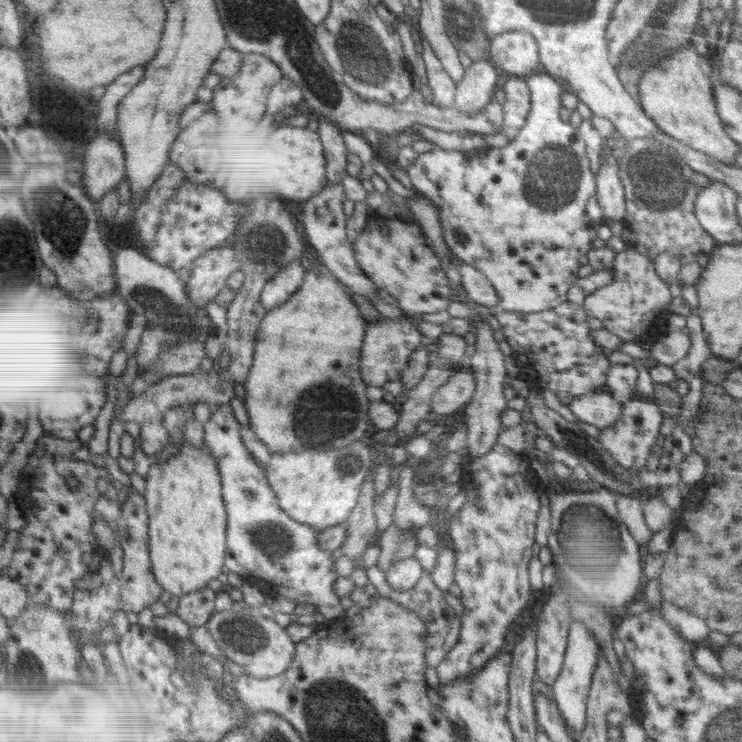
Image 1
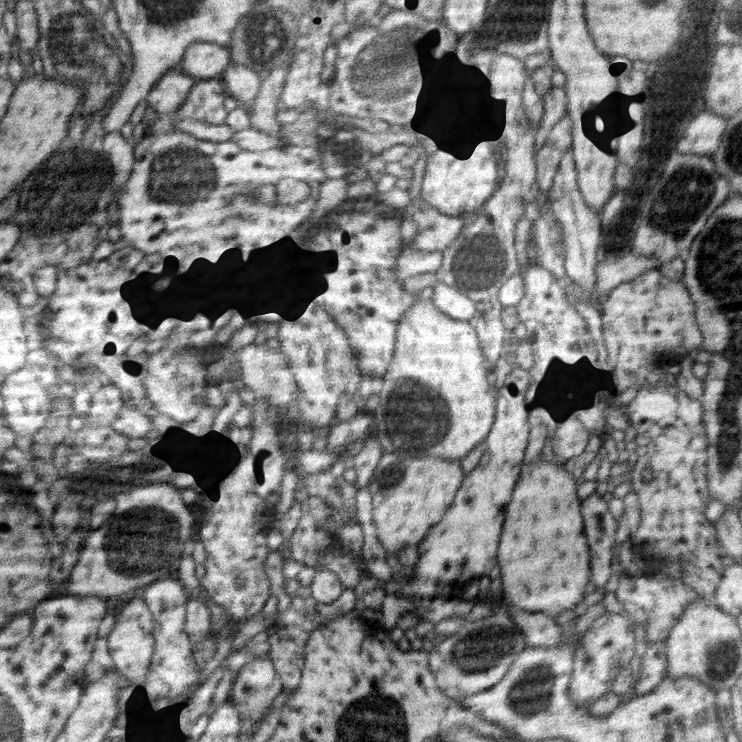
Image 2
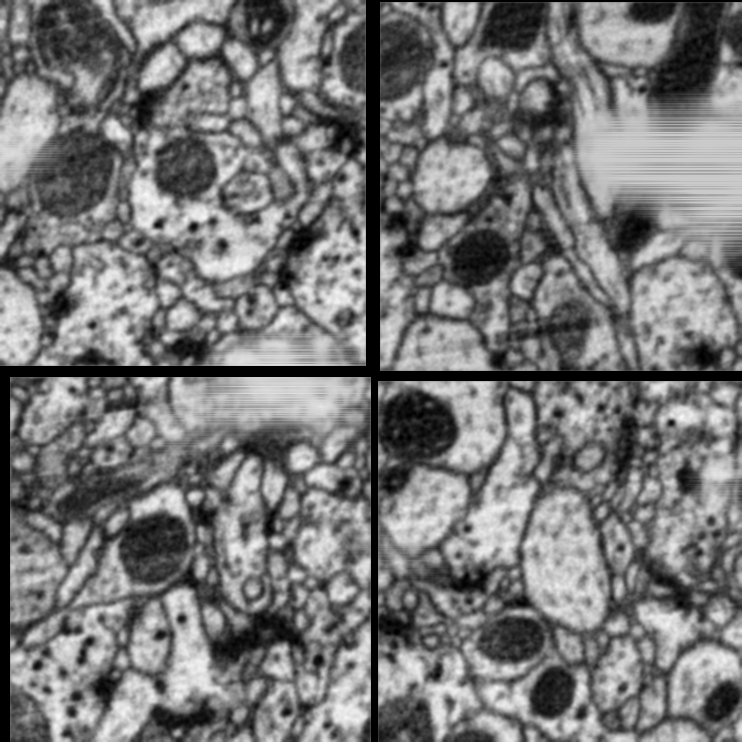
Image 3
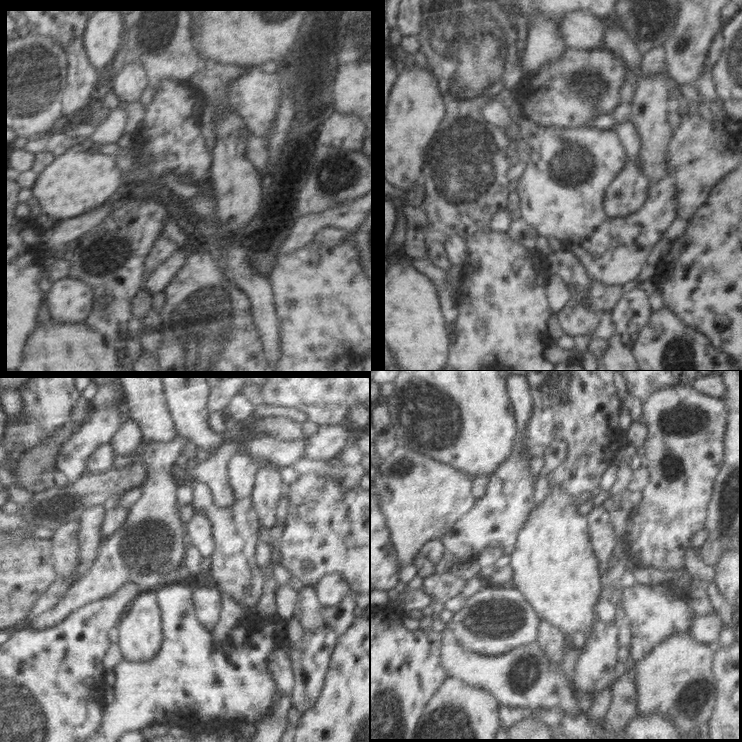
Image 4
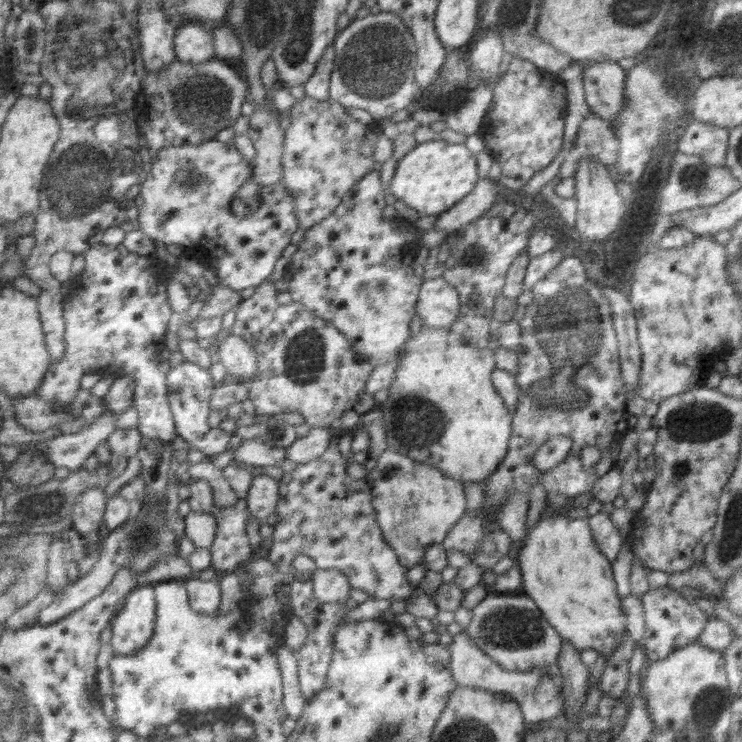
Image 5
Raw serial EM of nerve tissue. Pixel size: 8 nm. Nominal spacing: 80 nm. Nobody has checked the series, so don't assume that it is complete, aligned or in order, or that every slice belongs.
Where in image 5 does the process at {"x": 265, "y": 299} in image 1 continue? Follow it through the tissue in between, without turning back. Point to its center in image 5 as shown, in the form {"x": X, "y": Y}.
{"x": 438, "y": 303}

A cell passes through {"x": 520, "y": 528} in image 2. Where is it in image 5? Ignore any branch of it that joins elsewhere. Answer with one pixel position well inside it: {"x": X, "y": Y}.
{"x": 570, "y": 579}

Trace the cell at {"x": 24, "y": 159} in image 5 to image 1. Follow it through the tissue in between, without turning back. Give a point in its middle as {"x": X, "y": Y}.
{"x": 675, "y": 95}

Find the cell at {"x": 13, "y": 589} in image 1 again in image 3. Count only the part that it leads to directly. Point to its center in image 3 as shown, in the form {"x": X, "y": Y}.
{"x": 741, "y": 628}

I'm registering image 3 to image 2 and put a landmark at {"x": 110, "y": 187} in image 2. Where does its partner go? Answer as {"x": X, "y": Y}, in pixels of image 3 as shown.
{"x": 117, "y": 172}

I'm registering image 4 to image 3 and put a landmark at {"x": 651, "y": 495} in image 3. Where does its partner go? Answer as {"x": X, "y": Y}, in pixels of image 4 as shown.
{"x": 638, "y": 482}

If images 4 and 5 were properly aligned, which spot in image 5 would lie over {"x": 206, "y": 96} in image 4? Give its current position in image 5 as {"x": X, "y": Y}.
{"x": 563, "y": 89}

